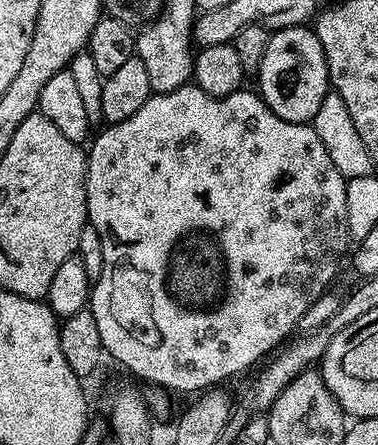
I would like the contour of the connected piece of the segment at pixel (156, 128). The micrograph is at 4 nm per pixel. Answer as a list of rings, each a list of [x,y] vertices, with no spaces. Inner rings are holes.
[[[187,85],[159,95],[151,94],[150,99],[144,101],[132,117],[128,117],[128,121],[103,126],[103,131],[93,136],[94,144],[88,147],[86,214],[89,226],[100,233],[100,245],[104,245],[104,269],[100,277],[93,280],[88,310],[96,317],[103,352],[109,358],[111,355],[120,366],[127,367],[136,378],[154,383],[150,385],[170,393],[214,387],[248,370],[253,363],[261,364],[271,352],[281,348],[294,335],[294,327],[296,331],[306,310],[321,295],[327,294],[329,287],[326,286],[337,277],[342,258],[346,255],[346,246],[352,243],[346,224],[348,211],[345,209],[348,180],[342,176],[340,169],[336,169],[336,165],[332,165],[332,157],[328,157],[324,141],[316,137],[310,123],[293,123],[284,121],[284,117],[276,117],[261,94],[246,90],[239,89],[219,99],[197,85]]]

